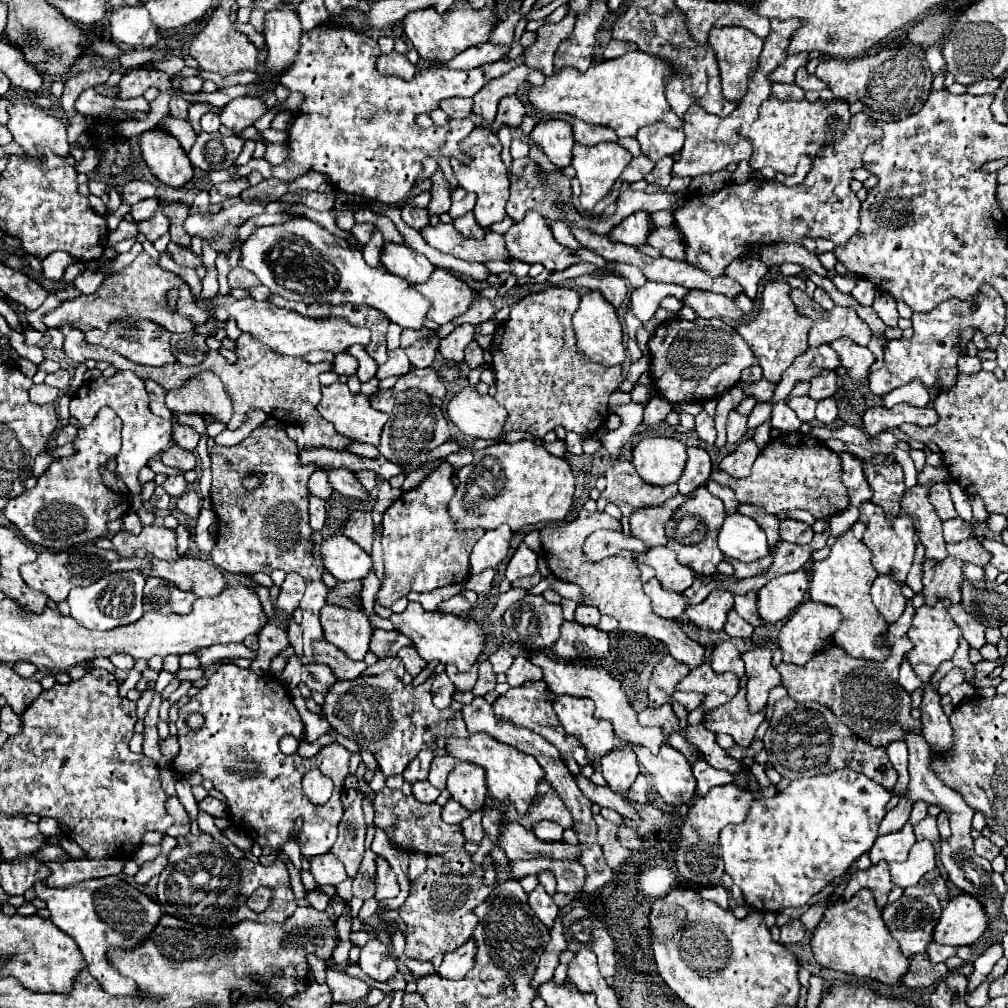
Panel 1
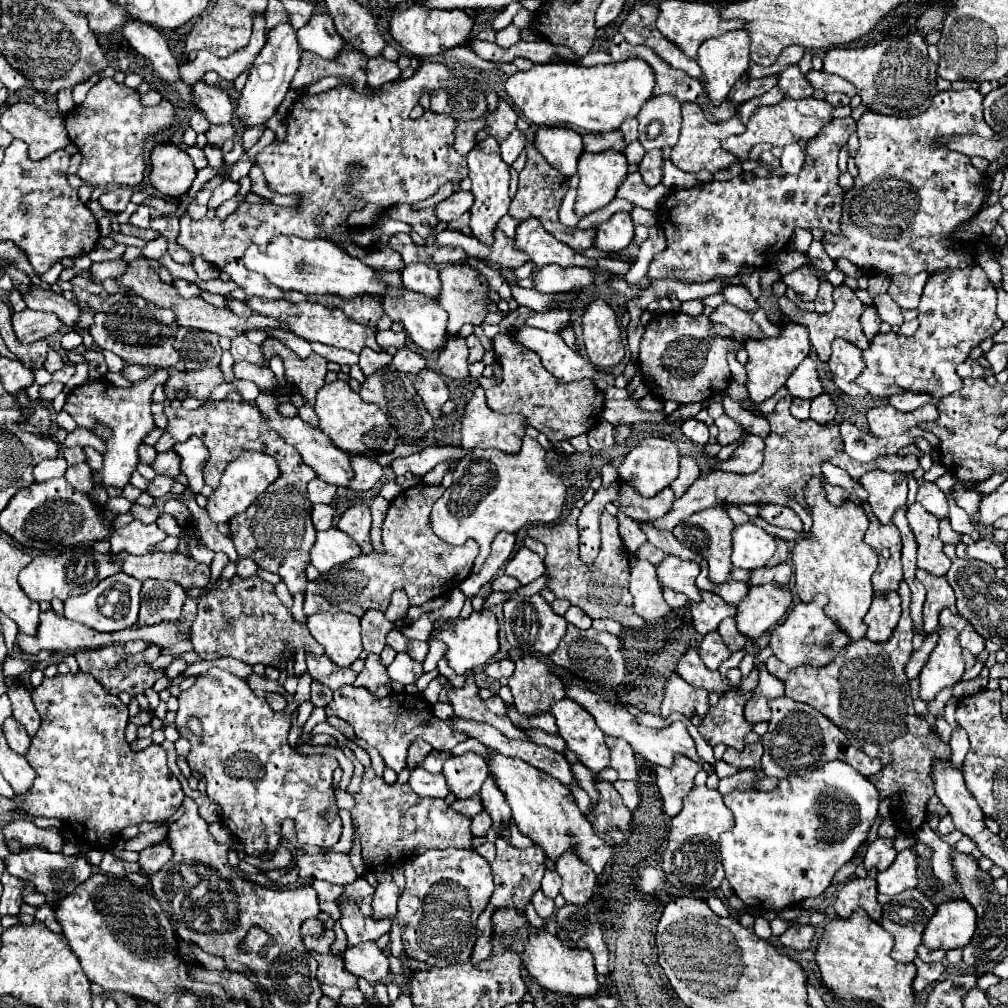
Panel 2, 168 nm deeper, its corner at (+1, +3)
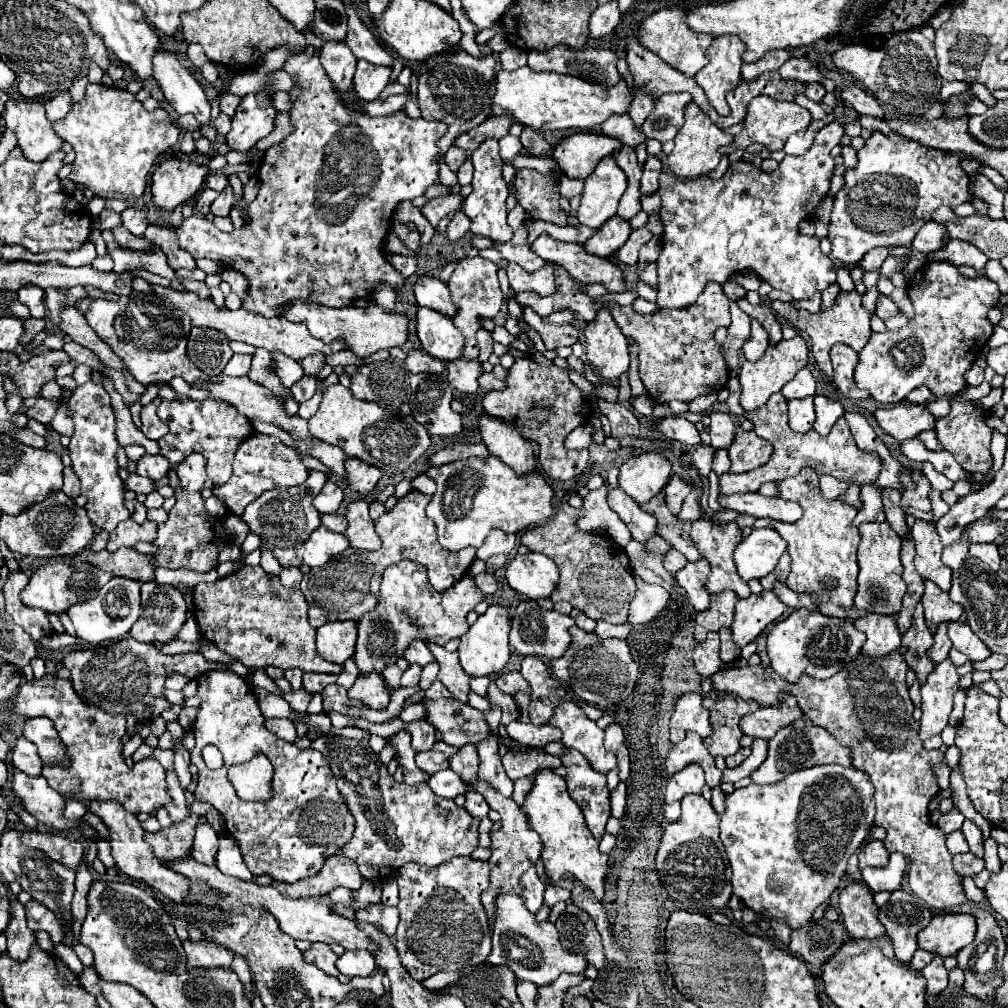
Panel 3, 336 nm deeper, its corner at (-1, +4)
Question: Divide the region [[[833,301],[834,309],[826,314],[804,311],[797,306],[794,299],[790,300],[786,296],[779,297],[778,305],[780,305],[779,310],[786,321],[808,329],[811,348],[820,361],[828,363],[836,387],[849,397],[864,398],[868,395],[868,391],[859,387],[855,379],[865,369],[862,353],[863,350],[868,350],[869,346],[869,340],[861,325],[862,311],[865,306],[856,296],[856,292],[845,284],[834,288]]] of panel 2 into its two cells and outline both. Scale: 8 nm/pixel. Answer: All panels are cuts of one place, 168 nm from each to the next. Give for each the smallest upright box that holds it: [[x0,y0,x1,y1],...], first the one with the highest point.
[[778,284,869,363],[827,338,868,398]]

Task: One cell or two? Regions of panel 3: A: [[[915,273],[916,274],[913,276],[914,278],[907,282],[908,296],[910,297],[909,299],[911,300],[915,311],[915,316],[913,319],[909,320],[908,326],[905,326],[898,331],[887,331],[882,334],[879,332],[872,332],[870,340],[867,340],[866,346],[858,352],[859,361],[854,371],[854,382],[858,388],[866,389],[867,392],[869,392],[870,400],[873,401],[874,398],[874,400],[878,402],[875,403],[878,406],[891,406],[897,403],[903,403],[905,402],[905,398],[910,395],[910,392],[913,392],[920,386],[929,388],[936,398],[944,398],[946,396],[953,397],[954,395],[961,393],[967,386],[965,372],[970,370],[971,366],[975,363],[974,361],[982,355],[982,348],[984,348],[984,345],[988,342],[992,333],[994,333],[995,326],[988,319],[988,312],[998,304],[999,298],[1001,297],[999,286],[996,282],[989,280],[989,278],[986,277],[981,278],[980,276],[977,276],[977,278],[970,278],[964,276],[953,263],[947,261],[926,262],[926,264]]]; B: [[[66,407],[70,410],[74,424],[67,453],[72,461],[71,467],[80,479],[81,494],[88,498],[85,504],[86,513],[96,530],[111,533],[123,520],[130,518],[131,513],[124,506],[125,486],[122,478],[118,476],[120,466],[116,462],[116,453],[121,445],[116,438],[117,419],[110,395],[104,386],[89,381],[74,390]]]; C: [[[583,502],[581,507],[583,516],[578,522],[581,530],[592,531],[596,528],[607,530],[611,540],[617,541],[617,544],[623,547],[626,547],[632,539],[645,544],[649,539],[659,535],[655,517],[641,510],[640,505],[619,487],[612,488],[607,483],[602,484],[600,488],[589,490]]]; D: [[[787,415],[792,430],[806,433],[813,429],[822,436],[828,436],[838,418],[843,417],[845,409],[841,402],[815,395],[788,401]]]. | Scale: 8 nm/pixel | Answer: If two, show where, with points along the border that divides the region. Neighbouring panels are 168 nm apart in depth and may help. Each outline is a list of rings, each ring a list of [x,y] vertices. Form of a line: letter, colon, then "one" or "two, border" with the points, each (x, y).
A: one
B: one
C: two, border (608, 485), (607, 504), (623, 521), (633, 538)
D: two, border (813, 397), (814, 413), (813, 428)

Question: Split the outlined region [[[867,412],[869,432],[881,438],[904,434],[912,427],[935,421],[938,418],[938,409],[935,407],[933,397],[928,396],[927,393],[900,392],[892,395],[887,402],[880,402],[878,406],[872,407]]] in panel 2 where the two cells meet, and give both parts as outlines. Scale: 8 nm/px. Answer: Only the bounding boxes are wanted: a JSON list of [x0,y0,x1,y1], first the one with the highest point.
[[887,392,933,412],[867,401,938,438]]

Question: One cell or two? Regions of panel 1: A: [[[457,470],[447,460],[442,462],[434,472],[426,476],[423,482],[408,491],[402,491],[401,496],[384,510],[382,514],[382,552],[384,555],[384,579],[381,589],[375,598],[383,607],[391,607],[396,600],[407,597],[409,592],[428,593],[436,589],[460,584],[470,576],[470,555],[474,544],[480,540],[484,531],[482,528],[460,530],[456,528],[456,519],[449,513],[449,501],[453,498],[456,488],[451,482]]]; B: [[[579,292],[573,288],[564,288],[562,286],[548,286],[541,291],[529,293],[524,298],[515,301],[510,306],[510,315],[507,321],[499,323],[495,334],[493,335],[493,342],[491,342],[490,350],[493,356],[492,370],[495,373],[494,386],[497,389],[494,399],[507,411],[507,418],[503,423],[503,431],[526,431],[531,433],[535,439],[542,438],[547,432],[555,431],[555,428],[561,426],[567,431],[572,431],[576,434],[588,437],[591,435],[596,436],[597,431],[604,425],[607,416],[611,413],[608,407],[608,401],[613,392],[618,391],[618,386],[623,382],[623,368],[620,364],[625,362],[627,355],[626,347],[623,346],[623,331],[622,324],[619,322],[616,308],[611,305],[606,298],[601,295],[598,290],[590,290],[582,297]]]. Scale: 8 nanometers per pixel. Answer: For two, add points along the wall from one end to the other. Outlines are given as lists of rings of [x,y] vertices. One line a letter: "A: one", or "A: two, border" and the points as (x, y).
A: one
B: two, border (581, 297), (571, 317), (577, 352), (604, 367), (619, 364)

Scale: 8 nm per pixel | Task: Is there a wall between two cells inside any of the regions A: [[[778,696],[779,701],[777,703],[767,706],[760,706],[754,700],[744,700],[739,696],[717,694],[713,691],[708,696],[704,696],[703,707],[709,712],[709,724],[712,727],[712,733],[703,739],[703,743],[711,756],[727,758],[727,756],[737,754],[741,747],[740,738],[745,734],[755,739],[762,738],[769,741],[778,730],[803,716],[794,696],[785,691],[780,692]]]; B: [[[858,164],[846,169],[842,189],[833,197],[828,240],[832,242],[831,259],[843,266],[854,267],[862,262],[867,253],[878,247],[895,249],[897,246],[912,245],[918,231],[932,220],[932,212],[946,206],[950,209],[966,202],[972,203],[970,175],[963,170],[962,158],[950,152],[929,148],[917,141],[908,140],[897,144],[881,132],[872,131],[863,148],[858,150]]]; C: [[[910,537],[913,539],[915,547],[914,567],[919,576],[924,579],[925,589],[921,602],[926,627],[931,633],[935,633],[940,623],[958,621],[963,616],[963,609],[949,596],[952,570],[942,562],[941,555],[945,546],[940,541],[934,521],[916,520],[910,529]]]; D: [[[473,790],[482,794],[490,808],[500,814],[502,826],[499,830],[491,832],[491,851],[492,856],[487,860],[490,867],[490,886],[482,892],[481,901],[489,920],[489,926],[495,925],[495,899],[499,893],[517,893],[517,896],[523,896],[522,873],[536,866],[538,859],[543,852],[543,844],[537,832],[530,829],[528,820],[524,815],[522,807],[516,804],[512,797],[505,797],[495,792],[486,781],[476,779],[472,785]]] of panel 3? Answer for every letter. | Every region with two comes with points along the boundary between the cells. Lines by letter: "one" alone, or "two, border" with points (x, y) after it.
A: two, border (760, 707), (747, 713), (738, 722), (744, 734)
B: one
C: two, border (924, 579), (930, 579), (943, 590), (948, 591)
D: one

